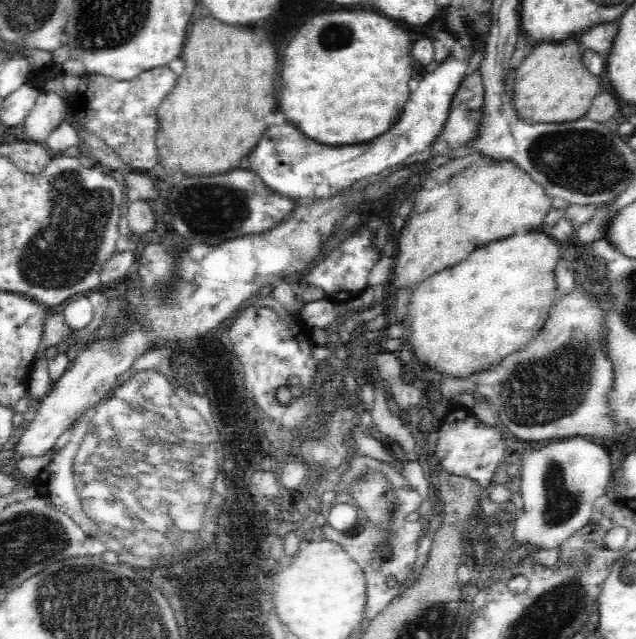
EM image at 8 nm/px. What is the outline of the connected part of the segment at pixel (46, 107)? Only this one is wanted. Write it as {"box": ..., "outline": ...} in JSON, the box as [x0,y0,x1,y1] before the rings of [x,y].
{"box":[21,91,65,144],"outline":[[[42,91],[33,109],[21,123],[26,141],[43,144],[49,134],[62,123],[65,108],[58,93]]]}

